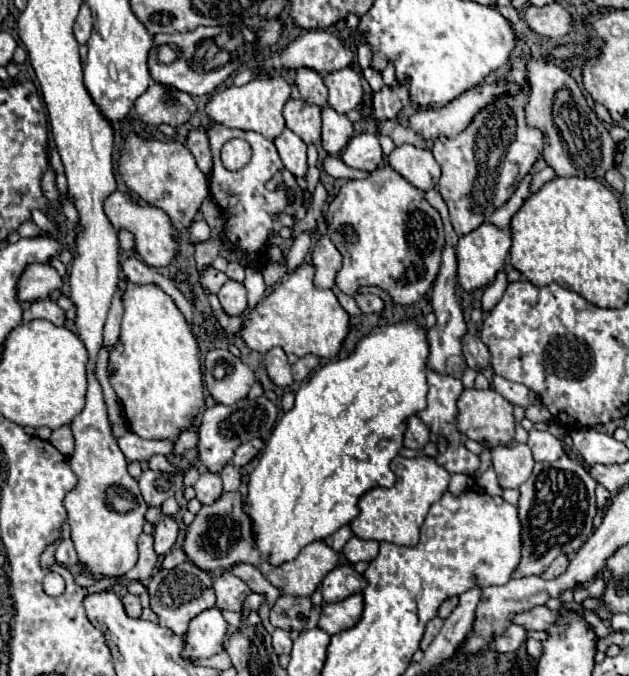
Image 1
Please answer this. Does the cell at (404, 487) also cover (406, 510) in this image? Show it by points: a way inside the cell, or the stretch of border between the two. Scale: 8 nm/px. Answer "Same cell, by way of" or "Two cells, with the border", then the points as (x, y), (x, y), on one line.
Same cell, by way of (402, 499)

